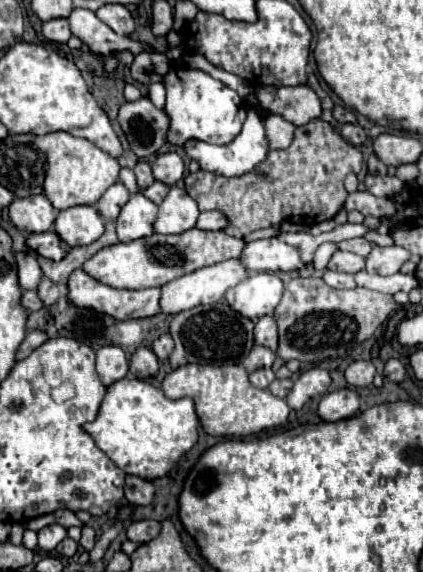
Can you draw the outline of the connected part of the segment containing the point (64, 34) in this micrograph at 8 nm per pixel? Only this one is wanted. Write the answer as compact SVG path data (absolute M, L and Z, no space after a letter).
M63 17L45 21L45 23L43 23L43 35L45 35L45 39L55 41L55 43L67 43L69 37L71 37L69 21L63 19Z

